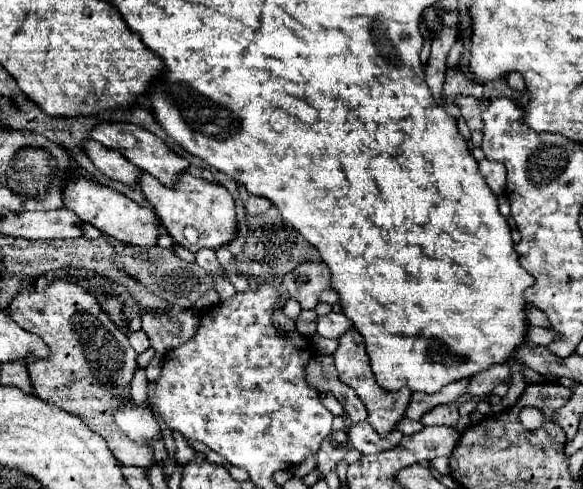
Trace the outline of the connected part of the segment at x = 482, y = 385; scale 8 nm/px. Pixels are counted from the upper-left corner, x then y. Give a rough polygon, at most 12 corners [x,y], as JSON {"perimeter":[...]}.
{"perimeter":[[509,364],[491,366],[471,376],[467,394],[489,396],[511,376]]}

